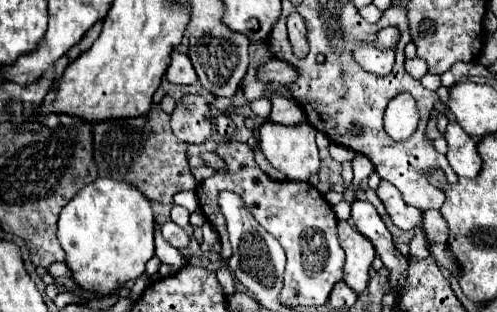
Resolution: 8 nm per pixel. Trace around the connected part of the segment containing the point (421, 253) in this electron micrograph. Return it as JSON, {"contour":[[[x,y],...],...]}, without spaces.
{"contour":[[[421,227],[415,229],[415,237],[409,243],[409,257],[411,259],[423,259],[425,255],[429,255],[429,243],[421,231]]]}

